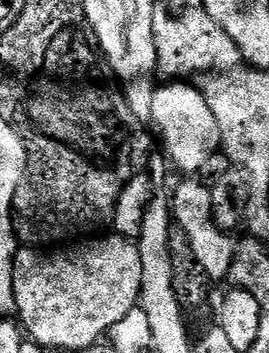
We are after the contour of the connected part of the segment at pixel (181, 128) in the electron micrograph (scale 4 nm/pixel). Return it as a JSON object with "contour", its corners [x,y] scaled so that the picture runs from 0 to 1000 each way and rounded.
{"contour":[[[654,229],[576,255],[572,297],[561,300],[569,351],[580,348],[610,416],[636,456],[684,496],[740,493],[751,467],[784,459],[796,433],[822,419],[822,368],[807,334],[762,275],[706,235]]]}

